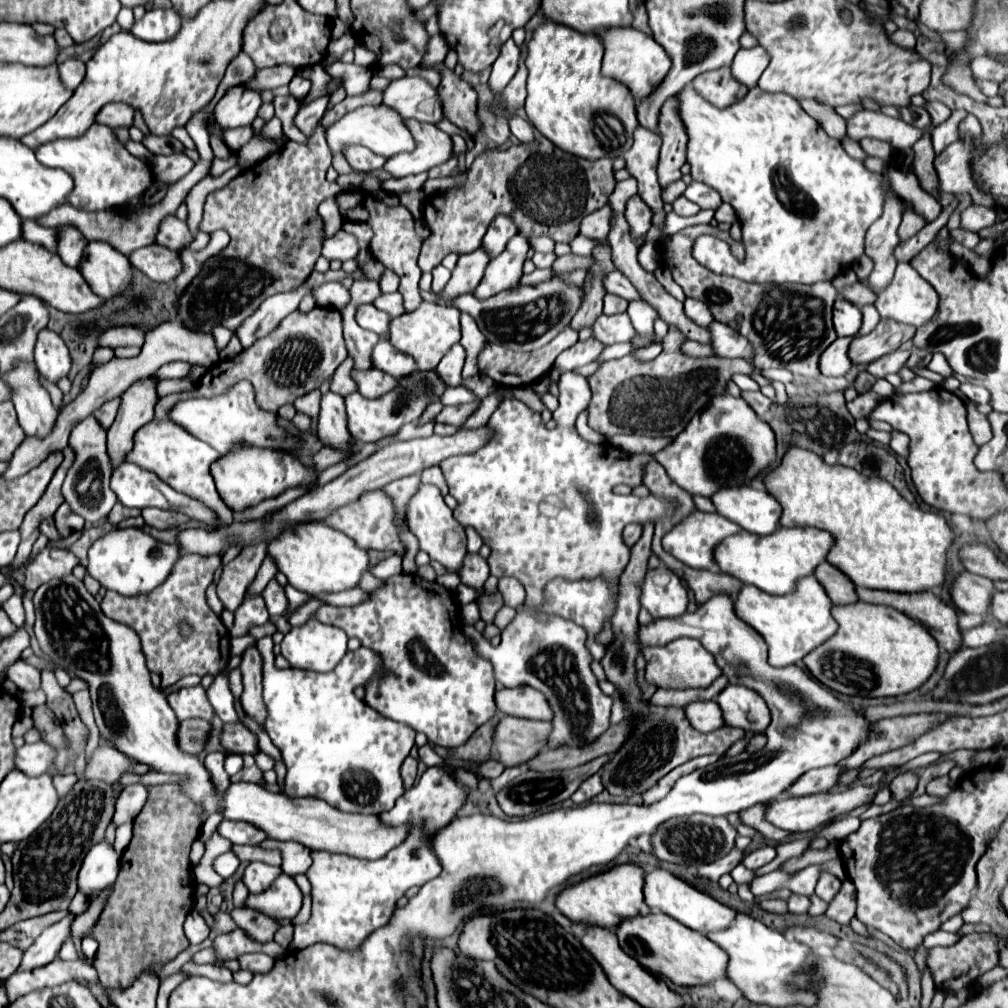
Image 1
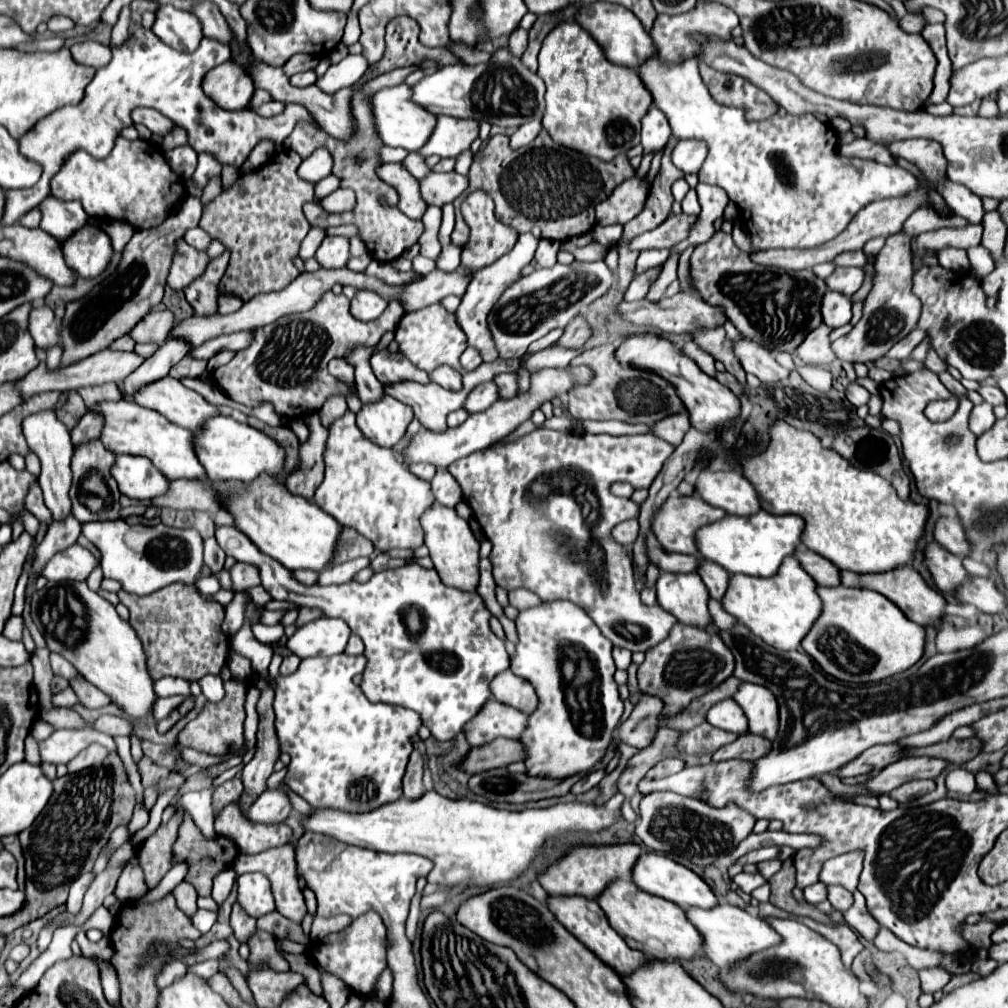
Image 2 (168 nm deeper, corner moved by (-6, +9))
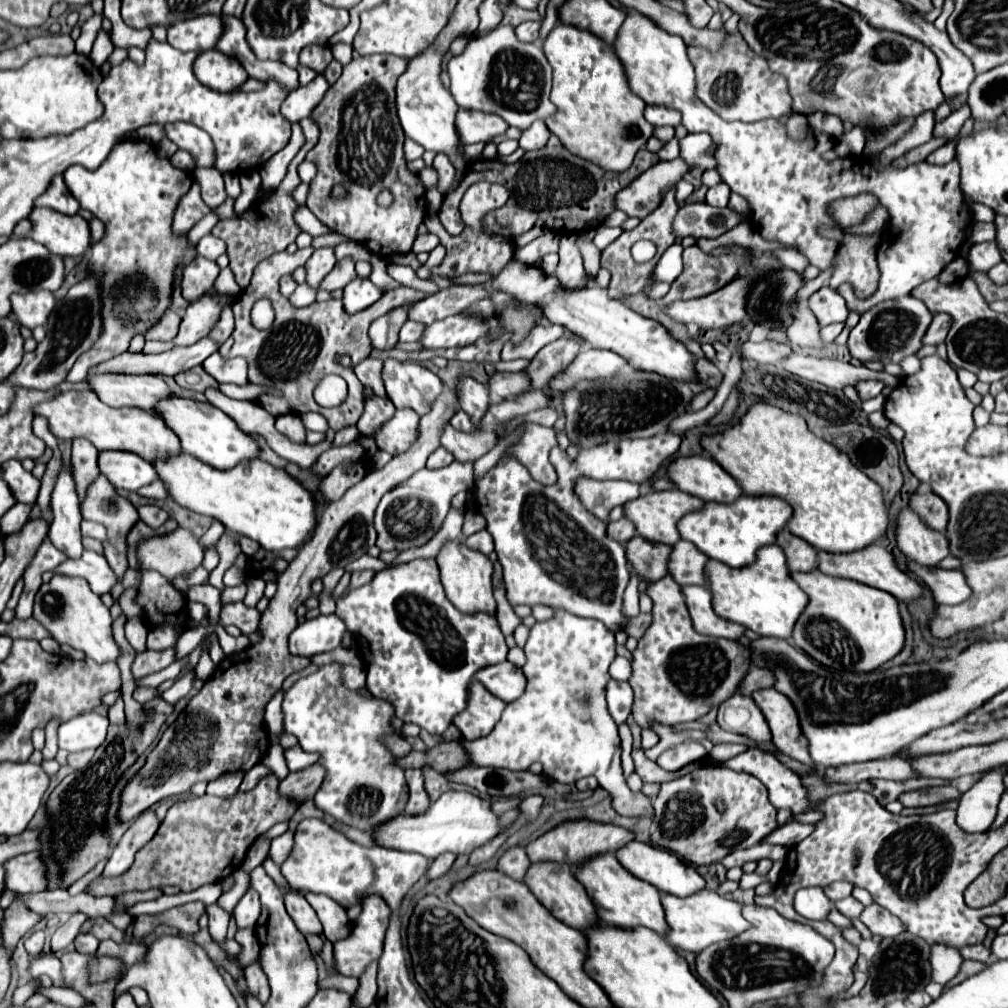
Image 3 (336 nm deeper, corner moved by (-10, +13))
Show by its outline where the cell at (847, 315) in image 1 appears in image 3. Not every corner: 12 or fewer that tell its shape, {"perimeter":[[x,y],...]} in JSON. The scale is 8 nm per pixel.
{"perimeter":[[822,287],[810,297],[810,309],[820,325],[848,317],[838,291]]}

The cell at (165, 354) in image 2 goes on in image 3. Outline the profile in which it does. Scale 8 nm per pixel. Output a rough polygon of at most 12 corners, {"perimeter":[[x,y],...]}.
{"perimeter":[[204,297],[184,311],[174,345],[194,345],[214,327],[228,297]]}

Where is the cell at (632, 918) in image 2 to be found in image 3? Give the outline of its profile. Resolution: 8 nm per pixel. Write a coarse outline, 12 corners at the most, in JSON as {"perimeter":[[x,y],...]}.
{"perimeter":[[614,853],[578,867],[608,927],[666,937],[662,893]]}

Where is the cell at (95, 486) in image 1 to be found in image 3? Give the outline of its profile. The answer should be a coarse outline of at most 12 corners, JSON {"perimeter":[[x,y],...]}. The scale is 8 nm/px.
{"perimeter":[[98,475],[82,501],[82,517],[108,529],[104,555],[118,577],[110,591],[113,621],[122,613],[126,535],[136,507]]}

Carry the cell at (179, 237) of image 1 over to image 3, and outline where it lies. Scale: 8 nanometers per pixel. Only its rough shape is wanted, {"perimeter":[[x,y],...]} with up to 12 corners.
{"perimeter":[[204,235],[196,253],[216,259],[226,251],[222,239]]}

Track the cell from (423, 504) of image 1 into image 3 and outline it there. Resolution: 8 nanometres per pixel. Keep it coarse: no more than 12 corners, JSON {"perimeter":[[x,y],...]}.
{"perimeter":[[454,539],[436,555],[446,597],[494,613],[492,563]]}

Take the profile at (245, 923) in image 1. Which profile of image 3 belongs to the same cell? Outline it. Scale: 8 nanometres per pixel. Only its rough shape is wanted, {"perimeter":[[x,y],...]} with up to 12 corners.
{"perimeter":[[260,959],[244,969],[248,989],[262,1003],[270,997]]}

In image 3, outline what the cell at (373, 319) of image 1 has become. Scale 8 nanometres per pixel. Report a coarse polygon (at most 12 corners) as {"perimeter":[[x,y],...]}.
{"perimeter":[[370,279],[344,287],[344,309],[358,313],[376,303],[382,291]]}

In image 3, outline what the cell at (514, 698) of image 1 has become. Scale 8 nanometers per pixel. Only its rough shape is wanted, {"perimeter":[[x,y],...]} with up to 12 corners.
{"perimeter":[[510,661],[484,667],[476,679],[506,703],[526,691]]}

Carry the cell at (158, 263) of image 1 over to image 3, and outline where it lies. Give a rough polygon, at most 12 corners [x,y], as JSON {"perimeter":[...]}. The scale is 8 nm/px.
{"perimeter":[[196,257],[184,269],[182,295],[200,299],[220,273],[216,261]]}

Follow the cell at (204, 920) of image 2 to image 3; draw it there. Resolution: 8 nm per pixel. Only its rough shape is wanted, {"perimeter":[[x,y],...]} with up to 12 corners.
{"perimeter":[[244,871],[234,873],[234,887],[222,893],[216,905],[232,913],[240,897],[246,893]]}

